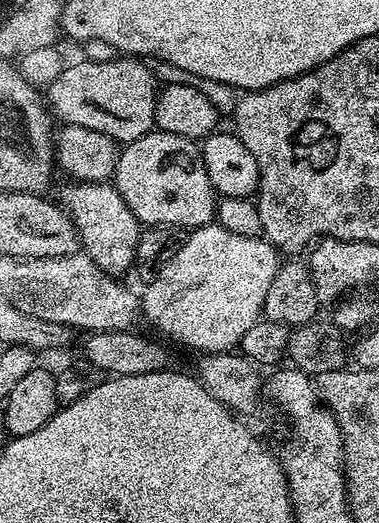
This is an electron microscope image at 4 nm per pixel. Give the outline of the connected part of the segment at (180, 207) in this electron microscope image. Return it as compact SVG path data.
M152 131L141 139L126 142L119 150L113 184L121 199L129 203L129 211L144 226L169 225L190 231L216 220L217 194L209 181L209 171L205 171L200 146L192 138Z

